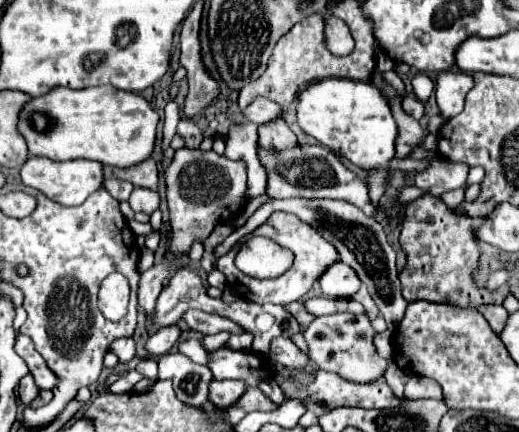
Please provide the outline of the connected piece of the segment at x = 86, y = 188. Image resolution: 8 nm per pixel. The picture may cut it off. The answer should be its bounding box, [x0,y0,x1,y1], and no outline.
[21,157,103,207]

